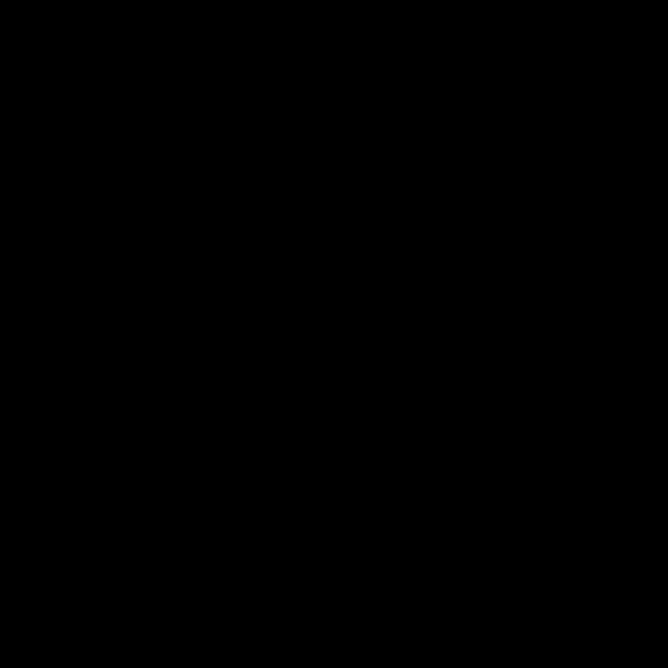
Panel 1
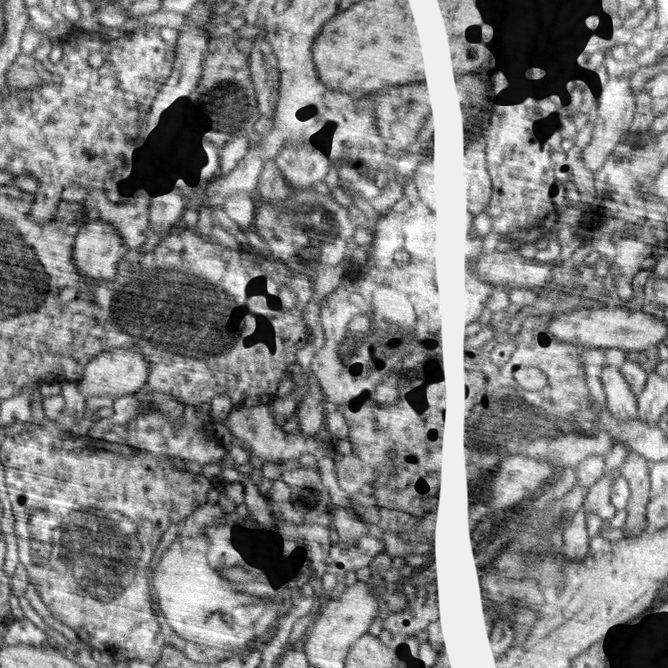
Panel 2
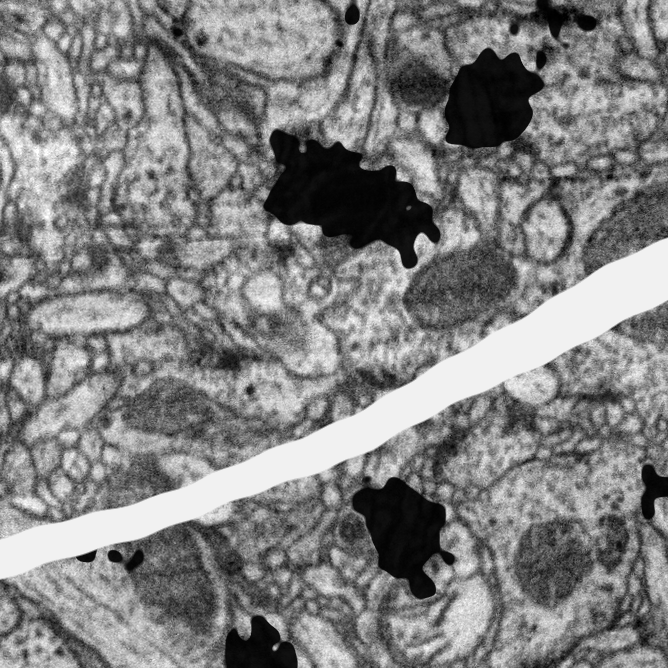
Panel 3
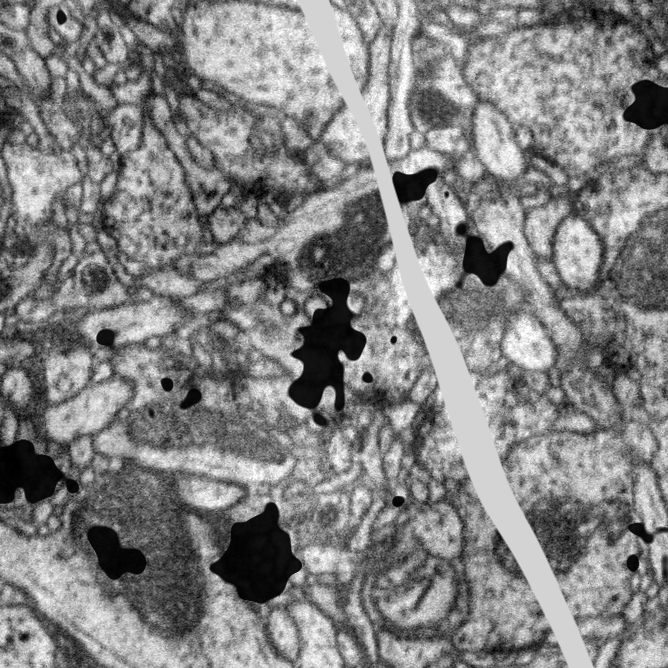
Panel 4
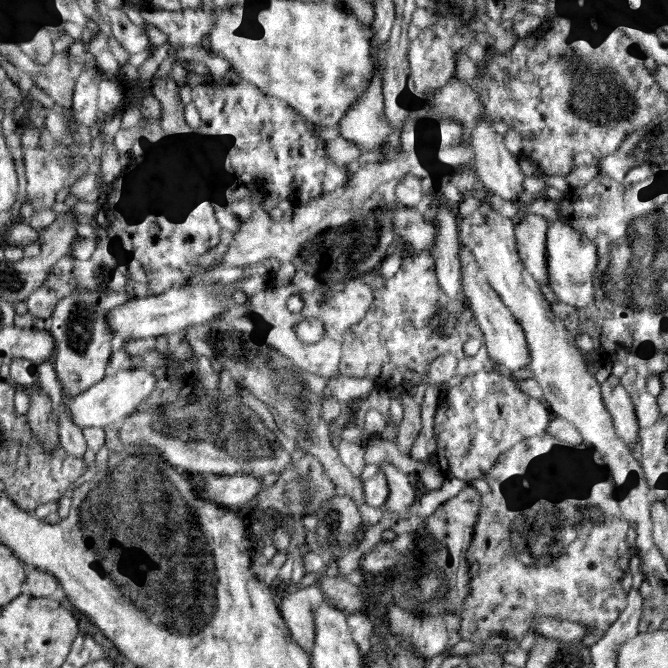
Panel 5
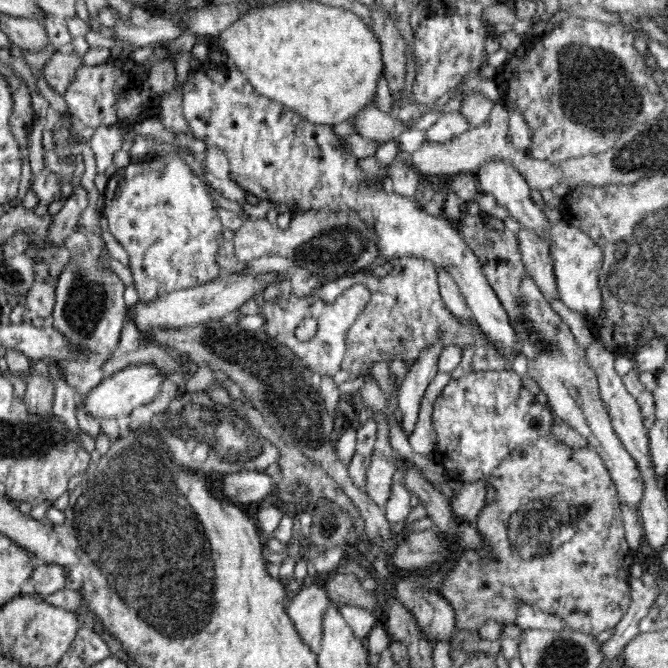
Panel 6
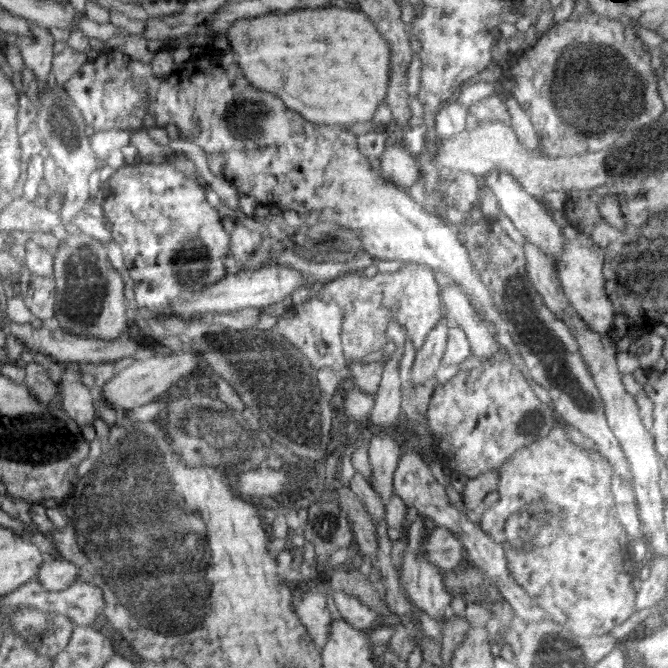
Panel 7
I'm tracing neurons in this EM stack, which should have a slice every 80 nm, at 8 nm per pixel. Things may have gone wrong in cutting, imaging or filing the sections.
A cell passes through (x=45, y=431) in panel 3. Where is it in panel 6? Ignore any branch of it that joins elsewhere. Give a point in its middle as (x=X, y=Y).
(x=139, y=384)

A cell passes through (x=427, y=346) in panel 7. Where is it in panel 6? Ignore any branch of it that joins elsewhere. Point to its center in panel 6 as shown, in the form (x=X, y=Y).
(x=412, y=391)

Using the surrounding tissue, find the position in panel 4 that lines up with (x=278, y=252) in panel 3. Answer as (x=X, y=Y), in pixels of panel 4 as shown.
(x=275, y=271)

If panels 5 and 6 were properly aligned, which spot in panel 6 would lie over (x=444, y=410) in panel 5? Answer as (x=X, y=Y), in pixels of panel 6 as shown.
(x=444, y=410)

